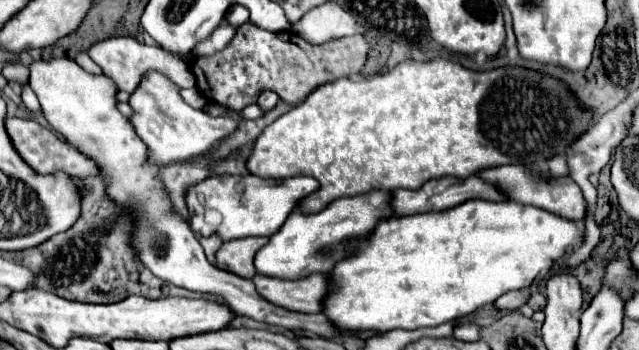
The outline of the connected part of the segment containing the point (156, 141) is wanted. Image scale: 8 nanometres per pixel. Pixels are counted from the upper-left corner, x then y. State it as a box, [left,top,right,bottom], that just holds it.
[130,73,240,165]

